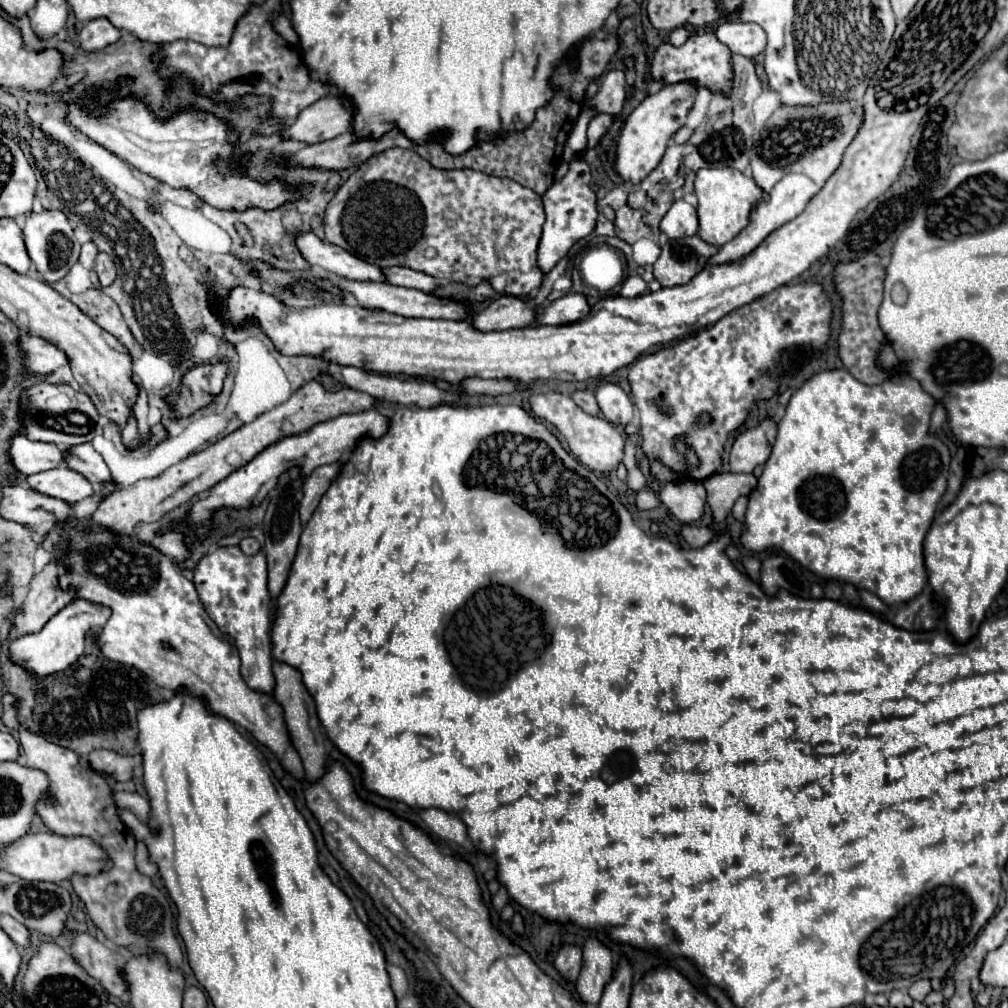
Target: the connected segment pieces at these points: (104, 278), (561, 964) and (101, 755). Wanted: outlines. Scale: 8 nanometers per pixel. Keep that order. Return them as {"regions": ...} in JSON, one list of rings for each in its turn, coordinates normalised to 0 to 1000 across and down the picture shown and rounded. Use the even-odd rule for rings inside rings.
{"regions":[[[[99,250],[95,256],[95,272],[97,272],[101,284],[109,284],[115,276],[115,264],[113,264],[111,256],[103,250]]],[[[560,938],[554,944],[550,958],[562,974],[565,974],[565,976],[571,974],[571,970],[575,966],[575,958],[577,958],[577,942],[573,938]]],[[[91,744],[91,748],[87,750],[87,756],[91,764],[95,764],[97,768],[105,768],[115,776],[127,776],[131,774],[131,766],[135,760],[139,760],[141,752],[139,750],[127,752],[111,744]]]]}

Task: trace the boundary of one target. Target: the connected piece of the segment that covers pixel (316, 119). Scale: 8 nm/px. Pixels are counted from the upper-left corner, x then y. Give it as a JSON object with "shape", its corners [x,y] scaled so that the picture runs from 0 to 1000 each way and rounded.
{"shape":[[[325,93],[310,105],[302,107],[294,119],[282,127],[280,135],[292,141],[315,143],[345,131],[347,125],[349,103],[335,93]]]}

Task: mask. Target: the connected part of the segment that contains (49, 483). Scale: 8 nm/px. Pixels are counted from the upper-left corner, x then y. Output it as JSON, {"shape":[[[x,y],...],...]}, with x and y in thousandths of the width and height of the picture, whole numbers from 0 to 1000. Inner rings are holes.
{"shape":[[[65,460],[52,466],[44,466],[40,470],[30,470],[26,472],[26,480],[44,492],[60,494],[67,500],[79,498],[93,488],[91,480],[81,470],[69,466]]]}

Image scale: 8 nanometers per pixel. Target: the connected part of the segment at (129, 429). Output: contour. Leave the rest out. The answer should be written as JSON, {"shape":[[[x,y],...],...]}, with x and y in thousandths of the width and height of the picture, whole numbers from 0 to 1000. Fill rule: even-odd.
{"shape":[[[132,409],[127,415],[125,424],[121,427],[121,437],[128,446],[134,445],[138,440],[136,417]]]}

